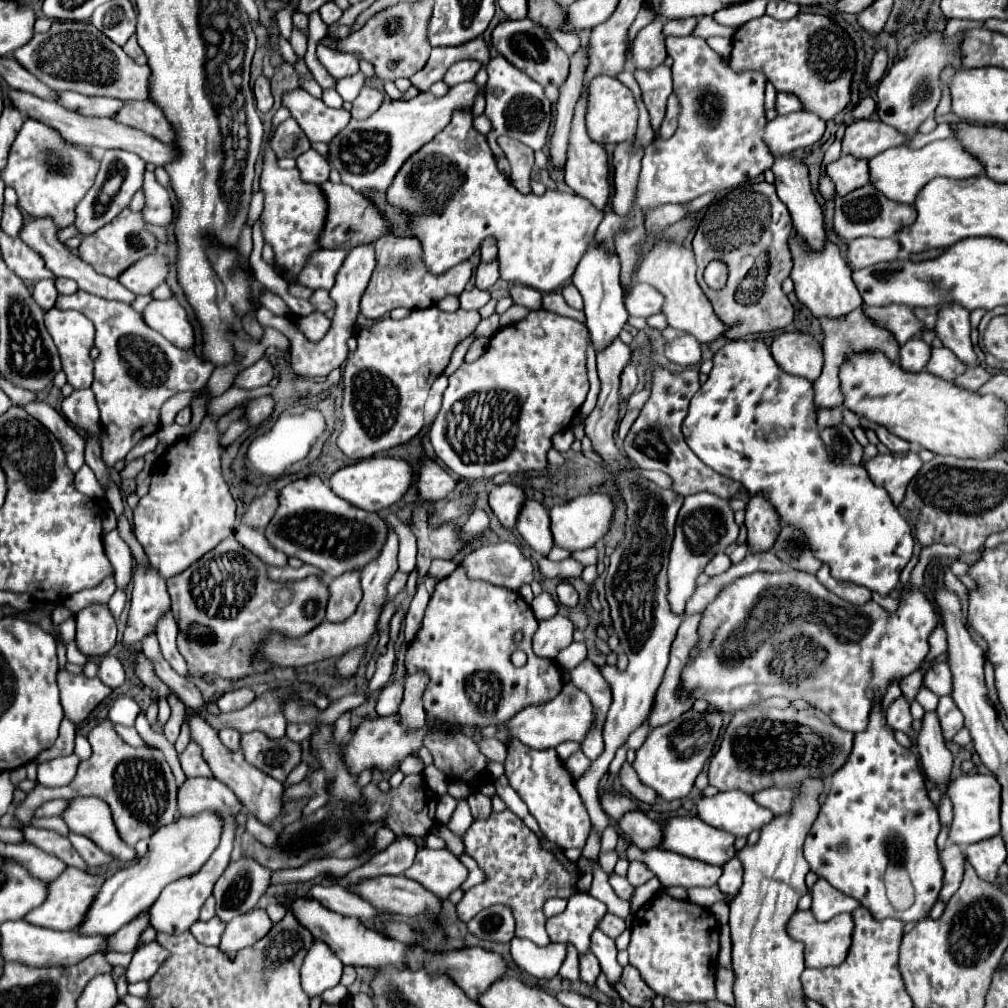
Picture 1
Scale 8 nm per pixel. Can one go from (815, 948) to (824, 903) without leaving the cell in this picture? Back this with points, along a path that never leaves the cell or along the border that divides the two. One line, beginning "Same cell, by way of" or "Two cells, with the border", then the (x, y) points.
Two cells, with the border (811, 910), (816, 920), (820, 922), (827, 922), (838, 914), (851, 913)

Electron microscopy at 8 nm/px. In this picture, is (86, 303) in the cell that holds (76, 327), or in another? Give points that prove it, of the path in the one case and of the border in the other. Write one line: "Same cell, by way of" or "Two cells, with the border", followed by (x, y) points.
Two cells, with the border (54, 307), (58, 310), (70, 309), (81, 312), (82, 314), (84, 314), (84, 316), (86, 316), (89, 322)

